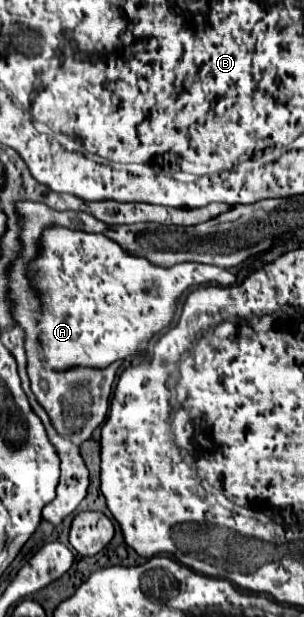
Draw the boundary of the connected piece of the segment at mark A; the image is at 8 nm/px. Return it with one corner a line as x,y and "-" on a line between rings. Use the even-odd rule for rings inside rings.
48,228
40,240
40,256
30,264
34,284
42,298
42,318
40,318
40,340
44,346
46,366
56,370
66,370
70,366
92,366
104,368
116,360
134,356
146,348
146,340
170,324
176,298
190,286
218,282
220,286
234,284
234,274
224,268
182,262
172,268
154,266
144,258
126,254
116,242
102,234
88,234
68,228

